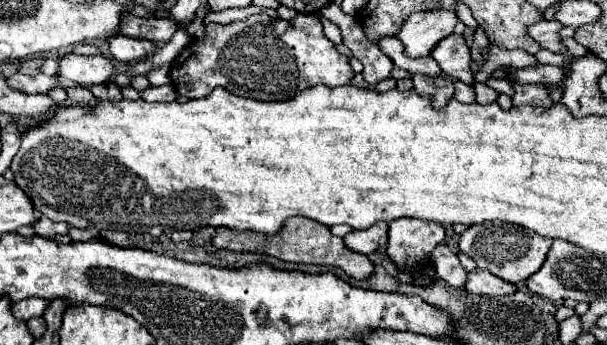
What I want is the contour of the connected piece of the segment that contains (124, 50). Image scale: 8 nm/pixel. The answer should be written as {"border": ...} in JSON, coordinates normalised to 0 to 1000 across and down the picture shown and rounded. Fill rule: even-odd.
{"border":[[[191,101],[181,113],[181,154],[188,159],[191,177],[201,177],[201,183],[241,171],[254,159],[254,148],[257,148],[257,130],[241,113],[217,113],[201,101]]]}

